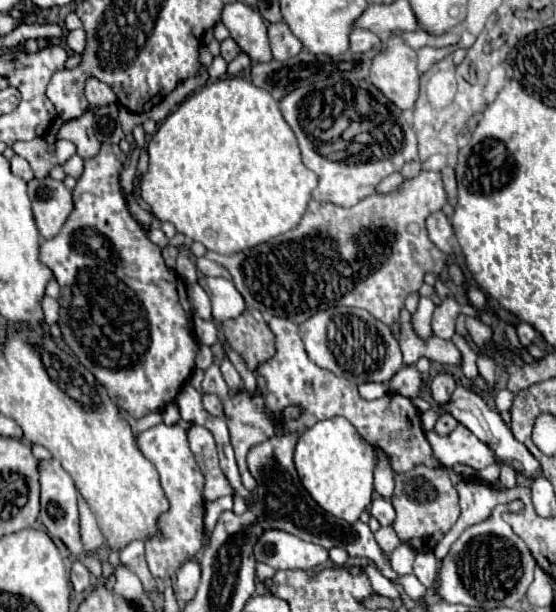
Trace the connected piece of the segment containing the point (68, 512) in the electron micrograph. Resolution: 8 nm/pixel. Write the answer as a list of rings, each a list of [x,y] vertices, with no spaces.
[[[53,458],[49,462],[41,460],[39,466],[41,472],[41,522],[45,524],[47,532],[51,536],[57,536],[73,556],[77,556],[79,562],[83,562],[95,576],[101,576],[101,562],[97,558],[93,558],[91,554],[83,552],[83,542],[81,542],[81,534],[79,534],[79,512],[77,512],[77,488],[71,480],[71,476],[61,468],[61,464]]]

